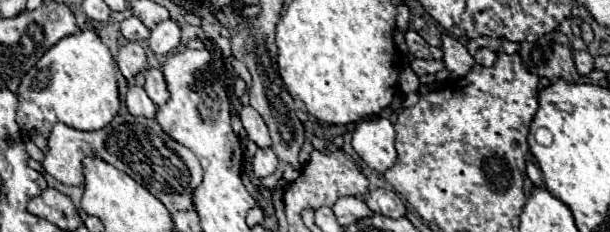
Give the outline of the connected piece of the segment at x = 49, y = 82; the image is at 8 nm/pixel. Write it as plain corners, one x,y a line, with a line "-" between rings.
80,30
56,42
18,86
16,122
28,132
50,134
56,122
64,122
76,130
100,130
112,122
120,108
116,86
116,64
110,50
96,32

